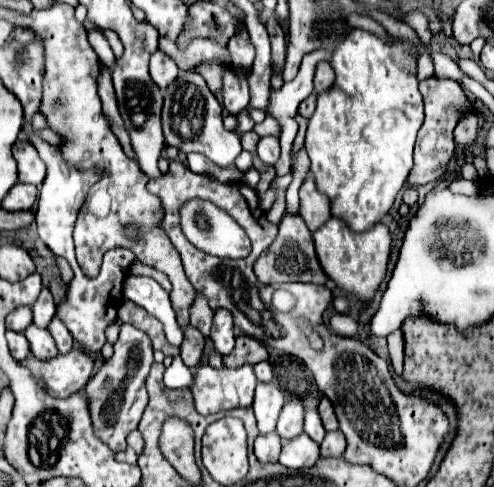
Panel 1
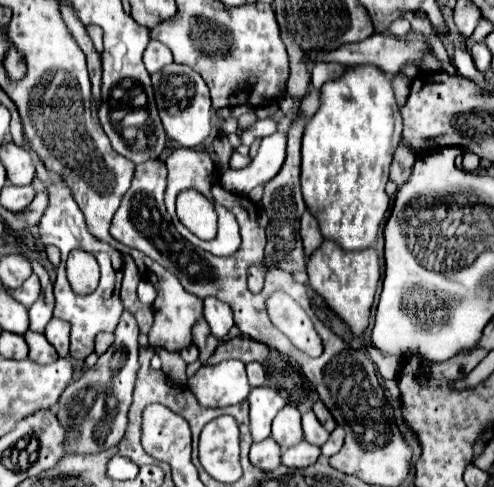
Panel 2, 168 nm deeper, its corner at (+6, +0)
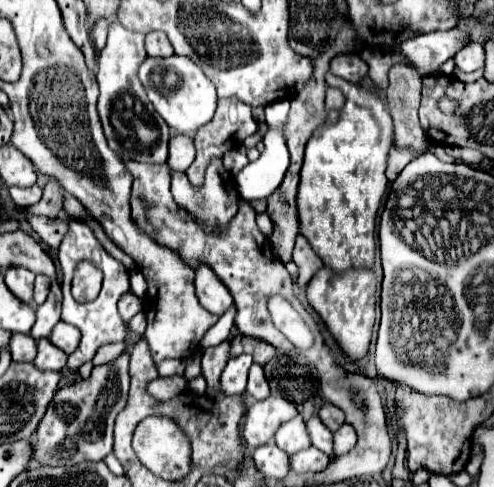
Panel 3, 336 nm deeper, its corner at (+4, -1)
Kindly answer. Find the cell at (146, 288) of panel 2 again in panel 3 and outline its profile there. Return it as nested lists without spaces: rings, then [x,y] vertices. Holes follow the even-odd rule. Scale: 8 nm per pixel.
[[[134,271],[130,273],[130,289],[138,295],[138,297],[144,297],[146,295],[146,279],[140,271]]]

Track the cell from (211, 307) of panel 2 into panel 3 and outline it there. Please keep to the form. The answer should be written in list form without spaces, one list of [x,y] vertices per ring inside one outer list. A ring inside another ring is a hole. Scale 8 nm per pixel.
[[[198,265],[196,271],[196,297],[214,315],[222,315],[232,305],[232,295],[224,283],[214,277],[208,265]]]

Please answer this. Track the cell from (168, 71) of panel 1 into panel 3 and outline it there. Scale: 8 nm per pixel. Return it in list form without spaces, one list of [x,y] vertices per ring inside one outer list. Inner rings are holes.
[[[154,31],[146,35],[146,51],[150,57],[170,57],[174,55],[168,37],[162,31]]]

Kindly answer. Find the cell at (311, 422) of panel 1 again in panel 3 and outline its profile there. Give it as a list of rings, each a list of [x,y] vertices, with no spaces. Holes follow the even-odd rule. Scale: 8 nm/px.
[[[312,417],[308,423],[308,433],[310,433],[310,439],[312,439],[312,445],[316,449],[322,449],[322,453],[326,453],[328,457],[334,455],[334,447],[332,447],[332,433],[330,429],[326,429],[326,425],[322,425],[322,421],[318,417]]]

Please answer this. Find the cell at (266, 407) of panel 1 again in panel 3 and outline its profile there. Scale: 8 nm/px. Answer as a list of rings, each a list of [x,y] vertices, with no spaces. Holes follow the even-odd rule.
[[[270,395],[264,401],[254,401],[248,407],[244,425],[242,425],[242,437],[246,439],[250,449],[262,447],[274,439],[274,433],[278,425],[290,421],[298,415],[298,409],[294,403]]]

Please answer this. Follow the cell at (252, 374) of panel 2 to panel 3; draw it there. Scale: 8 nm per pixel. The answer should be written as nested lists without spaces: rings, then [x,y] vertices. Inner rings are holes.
[[[254,363],[252,367],[250,367],[250,375],[248,375],[248,387],[246,387],[246,391],[256,399],[256,401],[260,401],[260,399],[266,399],[268,395],[270,395],[270,387],[268,387],[268,381],[266,381],[266,377],[264,377],[264,371],[262,371],[262,367],[258,365],[258,363]]]

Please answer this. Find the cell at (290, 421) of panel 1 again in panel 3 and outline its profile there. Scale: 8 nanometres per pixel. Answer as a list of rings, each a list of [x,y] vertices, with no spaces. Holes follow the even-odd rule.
[[[294,417],[288,423],[284,423],[278,431],[276,431],[276,445],[286,451],[288,455],[294,455],[302,449],[310,447],[310,437],[306,431],[306,425],[302,421],[302,417]]]

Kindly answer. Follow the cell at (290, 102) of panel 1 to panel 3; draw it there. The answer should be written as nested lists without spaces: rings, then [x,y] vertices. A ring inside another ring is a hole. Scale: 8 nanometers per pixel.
[[[458,27],[448,31],[432,31],[418,35],[416,39],[408,39],[402,45],[402,53],[414,63],[420,75],[428,75],[442,63],[452,59],[470,41],[470,33]]]

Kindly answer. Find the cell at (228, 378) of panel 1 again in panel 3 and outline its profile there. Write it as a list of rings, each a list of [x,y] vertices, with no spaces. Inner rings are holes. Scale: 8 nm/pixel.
[[[238,355],[228,361],[228,365],[222,373],[222,379],[220,379],[220,391],[224,397],[246,391],[246,377],[248,377],[250,365],[252,365],[250,355]]]

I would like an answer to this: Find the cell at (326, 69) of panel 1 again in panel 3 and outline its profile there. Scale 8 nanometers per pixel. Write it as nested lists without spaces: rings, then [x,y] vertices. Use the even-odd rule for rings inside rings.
[[[344,53],[334,57],[334,61],[330,61],[330,71],[350,83],[360,83],[366,73],[368,73],[368,65],[362,61],[360,55],[356,53]]]

